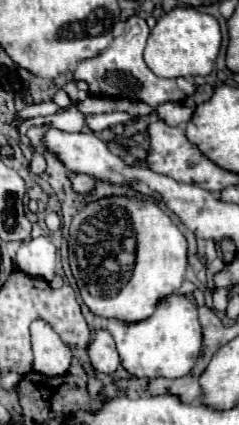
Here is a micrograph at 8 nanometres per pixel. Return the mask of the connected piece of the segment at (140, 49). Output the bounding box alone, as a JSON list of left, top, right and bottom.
[73,16,195,108]

